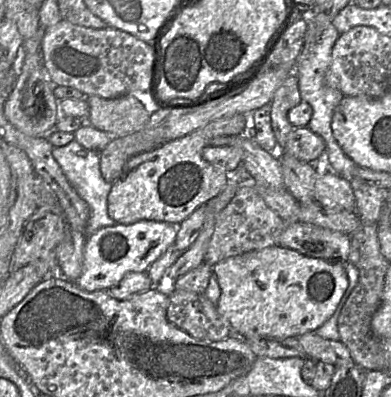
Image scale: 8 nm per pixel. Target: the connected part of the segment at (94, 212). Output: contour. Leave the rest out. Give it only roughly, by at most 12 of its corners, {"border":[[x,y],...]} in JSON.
{"border":[[74,139],[52,154],[89,205],[88,238],[117,225],[108,214],[112,183],[100,153]]}

